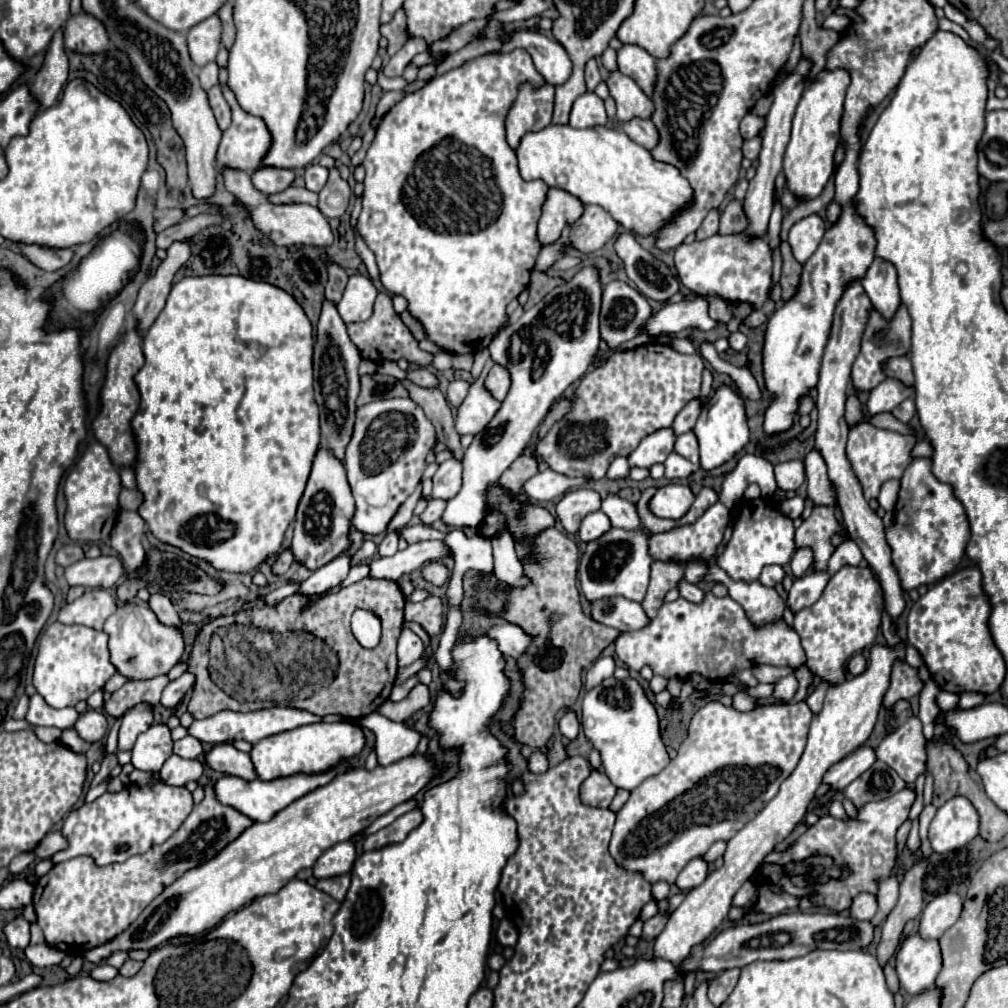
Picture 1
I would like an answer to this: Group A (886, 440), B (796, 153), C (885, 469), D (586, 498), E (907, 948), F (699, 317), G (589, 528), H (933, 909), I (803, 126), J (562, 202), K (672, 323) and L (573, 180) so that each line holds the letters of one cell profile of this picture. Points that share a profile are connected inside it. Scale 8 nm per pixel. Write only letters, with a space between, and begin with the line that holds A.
A C
B I
D
E
F K
G
H
J
L

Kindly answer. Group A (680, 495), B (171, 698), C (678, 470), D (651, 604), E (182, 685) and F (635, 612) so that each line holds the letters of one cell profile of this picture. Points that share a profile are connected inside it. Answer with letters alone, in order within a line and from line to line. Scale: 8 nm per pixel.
A
B E
C
D
F

